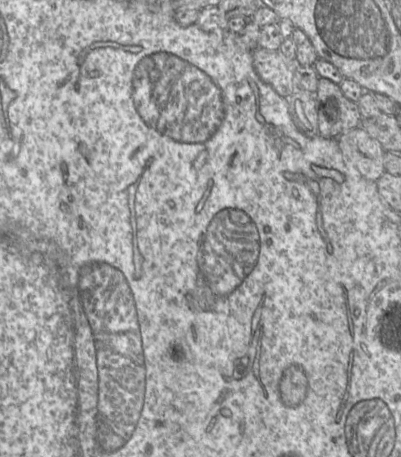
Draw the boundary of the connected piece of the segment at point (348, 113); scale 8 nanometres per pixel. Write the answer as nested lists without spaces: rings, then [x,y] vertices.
[[[320,77],[314,96],[318,135],[337,138],[360,125],[361,115],[356,102],[347,99],[338,84]]]

